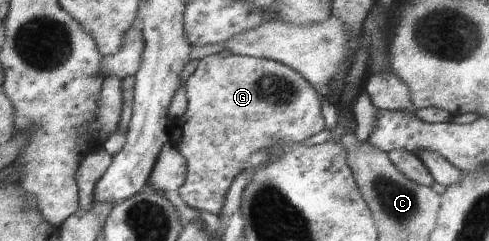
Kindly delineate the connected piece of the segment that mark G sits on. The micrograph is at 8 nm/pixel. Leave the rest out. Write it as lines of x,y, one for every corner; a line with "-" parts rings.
204,56
184,81
187,111
171,123
169,143
185,158
186,176
179,197
190,208
215,219
233,180
260,150
279,140
303,142
324,127
322,98
294,69
249,56

